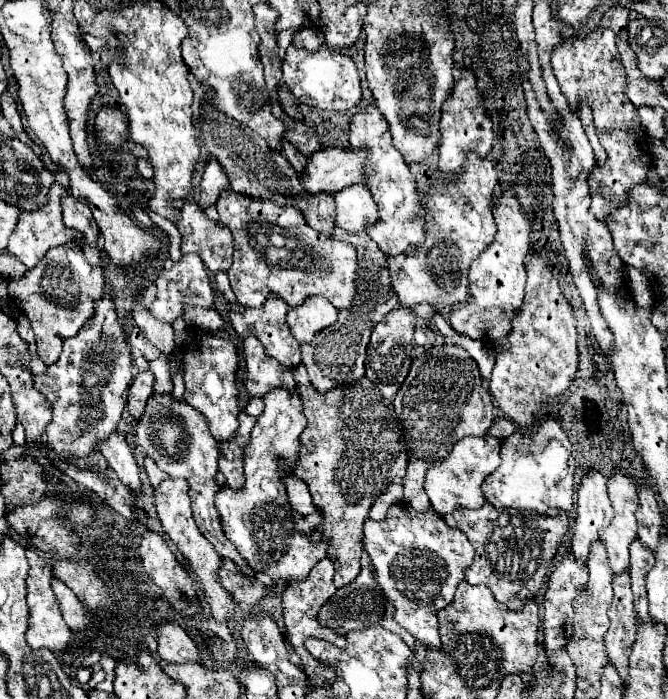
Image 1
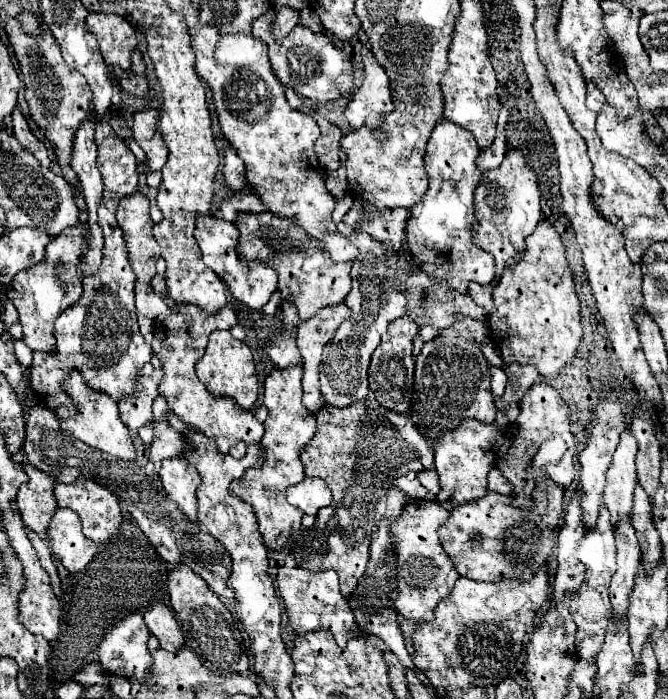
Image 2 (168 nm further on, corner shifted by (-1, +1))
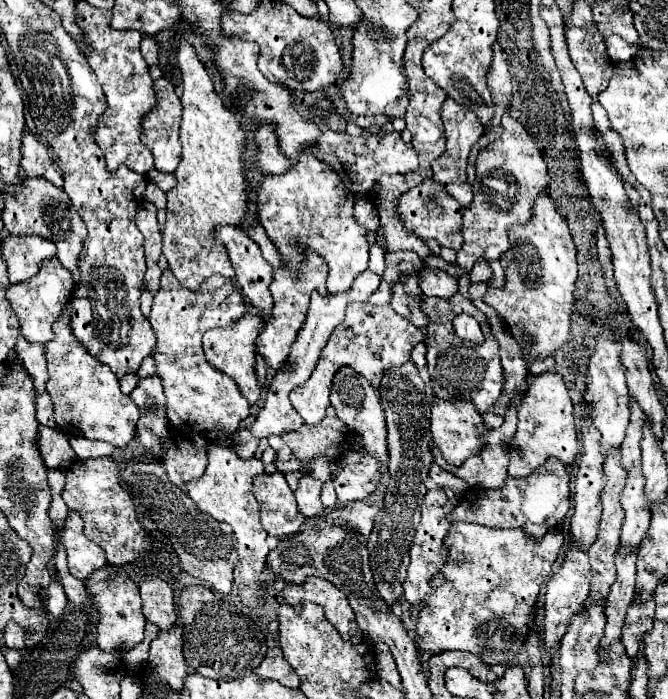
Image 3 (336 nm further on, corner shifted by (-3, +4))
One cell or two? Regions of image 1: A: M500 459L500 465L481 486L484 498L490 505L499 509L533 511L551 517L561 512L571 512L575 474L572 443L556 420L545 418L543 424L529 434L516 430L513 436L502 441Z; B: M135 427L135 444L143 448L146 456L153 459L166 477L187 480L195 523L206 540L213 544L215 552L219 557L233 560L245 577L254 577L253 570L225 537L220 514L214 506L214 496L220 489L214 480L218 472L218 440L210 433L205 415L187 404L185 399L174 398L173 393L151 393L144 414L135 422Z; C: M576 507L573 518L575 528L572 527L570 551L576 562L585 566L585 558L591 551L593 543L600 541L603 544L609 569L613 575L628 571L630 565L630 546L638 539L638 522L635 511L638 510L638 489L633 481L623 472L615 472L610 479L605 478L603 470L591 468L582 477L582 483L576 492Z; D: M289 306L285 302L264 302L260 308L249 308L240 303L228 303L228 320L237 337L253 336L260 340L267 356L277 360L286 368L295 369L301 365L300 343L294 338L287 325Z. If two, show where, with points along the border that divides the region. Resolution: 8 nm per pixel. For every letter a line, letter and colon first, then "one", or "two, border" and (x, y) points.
A: one
B: one
C: two, border (608, 479), (607, 494), (613, 510), (613, 516), (608, 525), (599, 532), (598, 540)
D: one

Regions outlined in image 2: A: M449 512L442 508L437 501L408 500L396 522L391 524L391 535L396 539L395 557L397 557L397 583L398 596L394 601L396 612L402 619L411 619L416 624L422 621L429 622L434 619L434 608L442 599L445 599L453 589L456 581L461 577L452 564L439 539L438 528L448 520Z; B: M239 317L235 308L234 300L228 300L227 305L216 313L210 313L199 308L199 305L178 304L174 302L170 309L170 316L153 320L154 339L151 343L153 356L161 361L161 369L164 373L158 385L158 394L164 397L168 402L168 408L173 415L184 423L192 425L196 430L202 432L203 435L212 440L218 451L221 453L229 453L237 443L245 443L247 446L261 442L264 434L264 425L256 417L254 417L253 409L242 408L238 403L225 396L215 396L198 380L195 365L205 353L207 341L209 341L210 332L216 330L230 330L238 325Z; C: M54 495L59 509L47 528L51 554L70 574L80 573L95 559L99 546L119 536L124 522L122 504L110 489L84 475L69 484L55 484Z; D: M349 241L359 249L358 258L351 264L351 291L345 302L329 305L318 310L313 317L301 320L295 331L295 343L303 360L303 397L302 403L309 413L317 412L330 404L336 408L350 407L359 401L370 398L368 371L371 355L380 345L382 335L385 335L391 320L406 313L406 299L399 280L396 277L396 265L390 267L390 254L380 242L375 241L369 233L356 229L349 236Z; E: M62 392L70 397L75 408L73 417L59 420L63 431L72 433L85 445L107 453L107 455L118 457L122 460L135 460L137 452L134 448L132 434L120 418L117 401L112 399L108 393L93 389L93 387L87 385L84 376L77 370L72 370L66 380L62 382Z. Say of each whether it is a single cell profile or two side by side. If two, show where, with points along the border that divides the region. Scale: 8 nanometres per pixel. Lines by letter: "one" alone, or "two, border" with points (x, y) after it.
A: one
B: one
C: two, border (59, 508), (71, 508), (80, 519), (81, 531), (98, 546)
D: two, border (345, 302), (350, 310), (350, 315), (322, 349), (318, 366), (320, 392), (326, 403)
E: one

